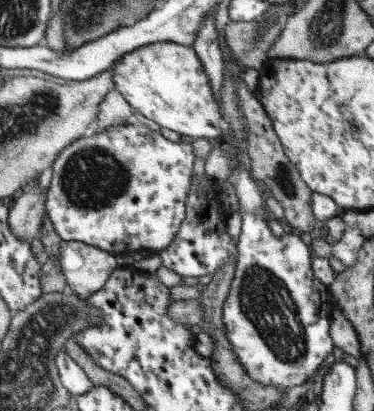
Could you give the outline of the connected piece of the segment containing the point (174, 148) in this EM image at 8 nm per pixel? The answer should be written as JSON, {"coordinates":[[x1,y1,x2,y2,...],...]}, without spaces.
{"coordinates":[[134,121,111,126,91,137,80,138,61,151,53,166,47,216,63,241,84,242,115,256,137,255,144,249,161,252,176,241,186,220,194,178,193,164,195,154,191,139,171,142,160,131,155,132]]}

